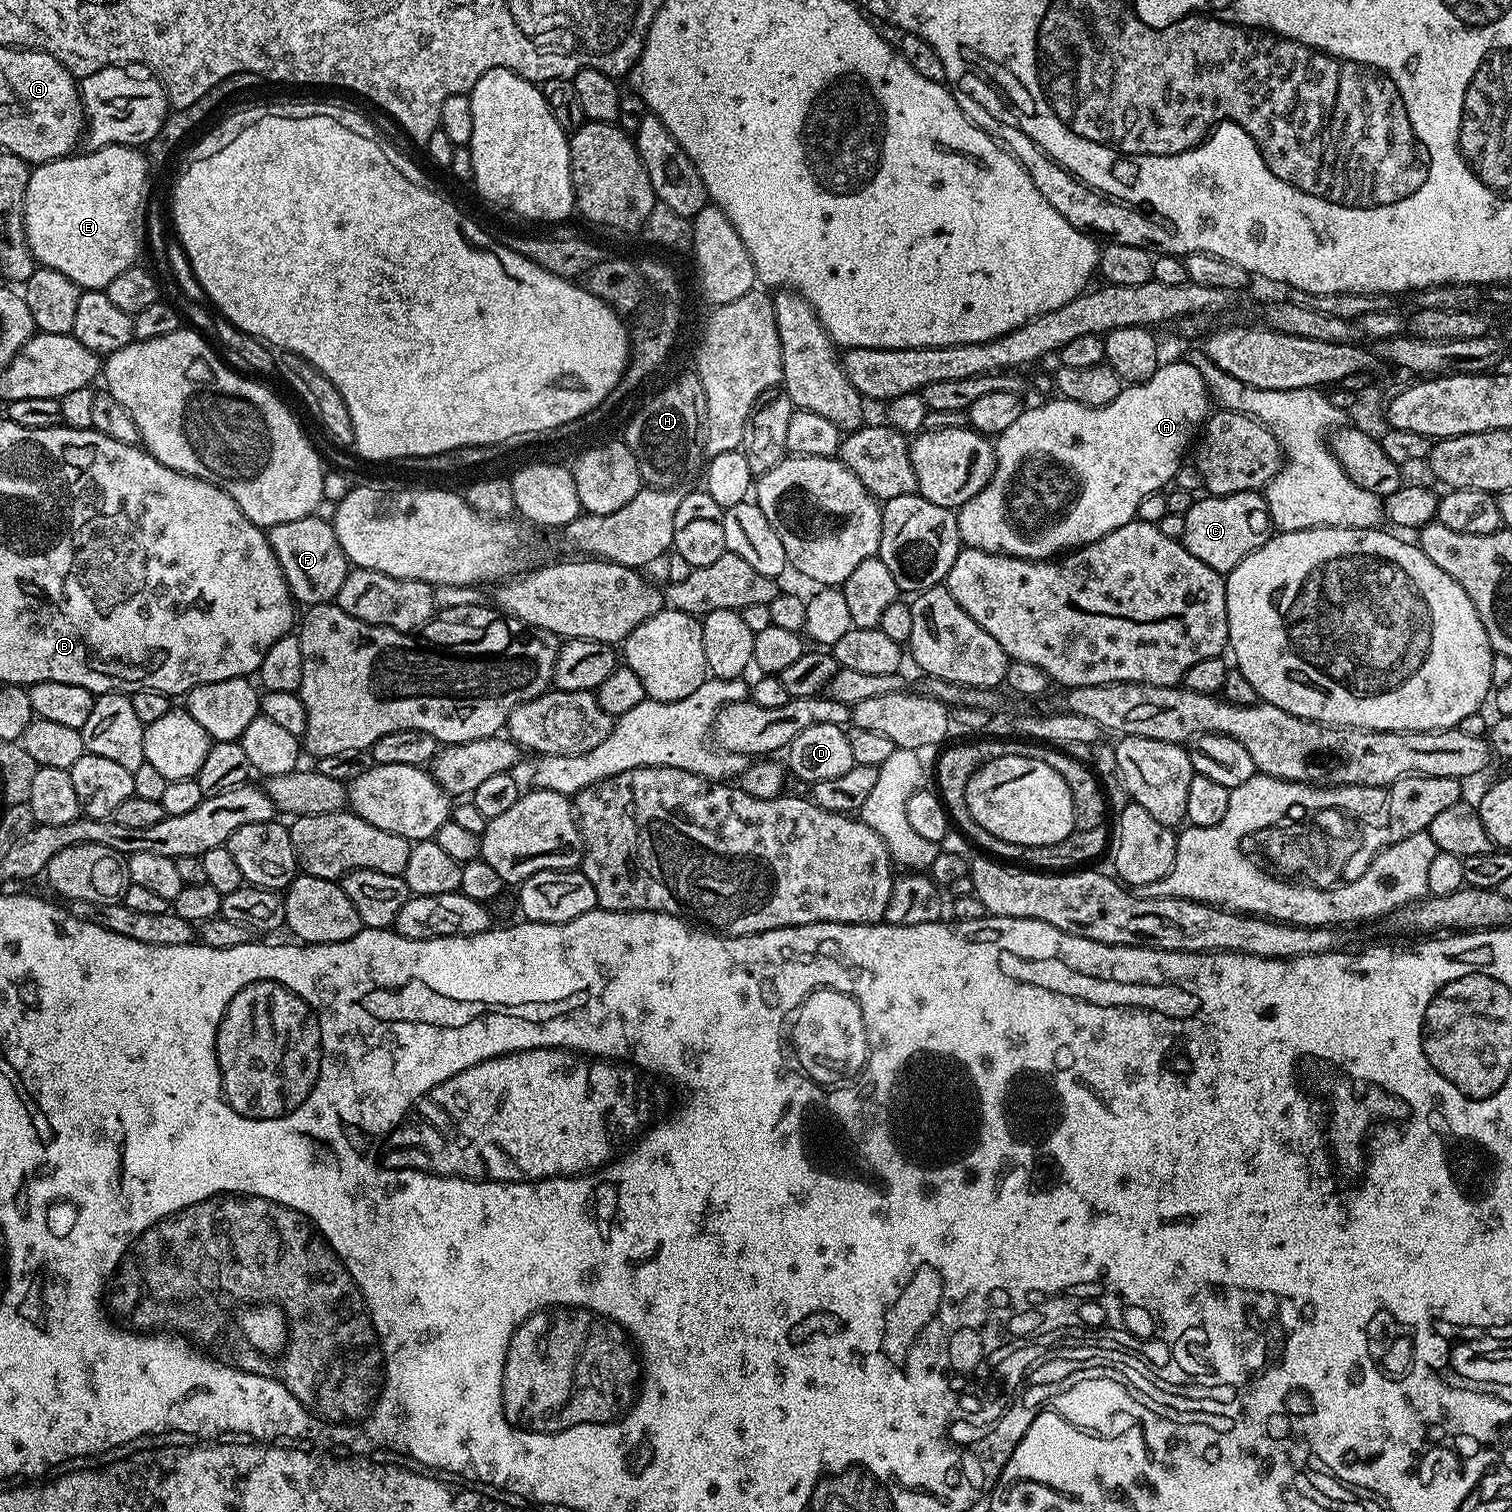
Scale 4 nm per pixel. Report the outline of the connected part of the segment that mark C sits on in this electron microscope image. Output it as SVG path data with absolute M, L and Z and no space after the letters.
M1259 491L1239 492L1229 496L1205 495L1205 500L1197 499L1185 514L1186 530L1182 541L1184 548L1194 554L1206 566L1216 572L1227 574L1245 560L1254 550L1258 550L1274 535L1272 519L1268 513L1268 503Z

